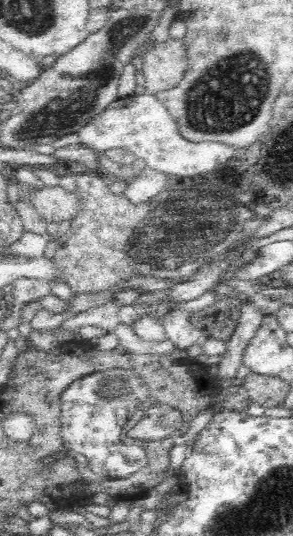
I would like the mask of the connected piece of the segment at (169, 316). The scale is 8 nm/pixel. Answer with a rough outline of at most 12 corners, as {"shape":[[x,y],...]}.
{"shape":[[176,308],[162,322],[177,350],[197,341],[190,312]]}

